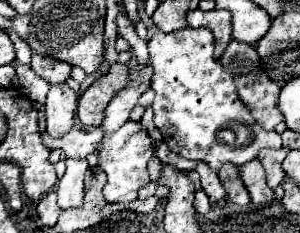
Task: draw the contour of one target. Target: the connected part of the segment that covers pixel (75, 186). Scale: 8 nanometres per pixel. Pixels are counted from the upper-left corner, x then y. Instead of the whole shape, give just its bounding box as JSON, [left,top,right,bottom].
[56,159,88,209]

